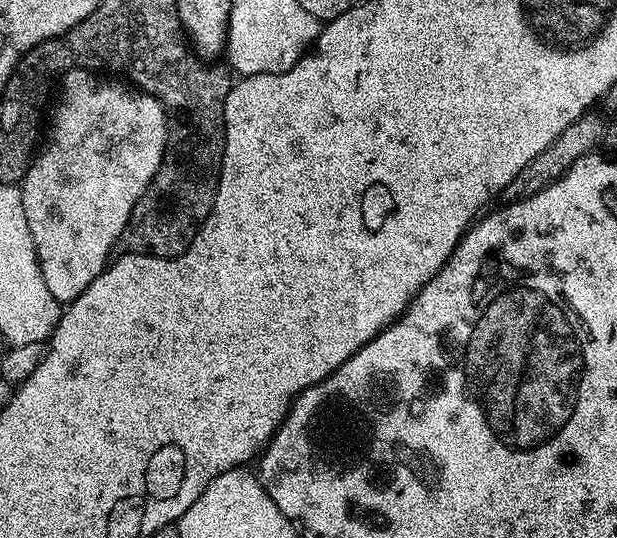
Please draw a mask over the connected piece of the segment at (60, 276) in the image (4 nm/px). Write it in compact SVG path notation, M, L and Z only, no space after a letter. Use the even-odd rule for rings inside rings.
M74 67L71 71L65 72L61 76L60 82L62 82L62 96L58 99L58 108L55 109L54 120L50 123L50 132L47 135L45 132L44 142L37 154L33 156L30 168L22 178L20 186L24 201L24 217L28 217L28 229L32 233L32 241L36 249L40 273L44 277L44 285L48 285L48 293L52 293L52 297L56 297L59 305L65 305L76 297L80 297L80 293L84 293L84 289L88 289L88 285L92 285L92 281L96 281L98 274L108 266L108 260L111 258L116 241L120 237L136 201L152 181L156 169L160 169L160 161L166 148L166 108L162 107L160 101L148 94L147 91L137 90L125 82L122 82L123 84L113 83L110 79L101 79L98 73L84 67Z

